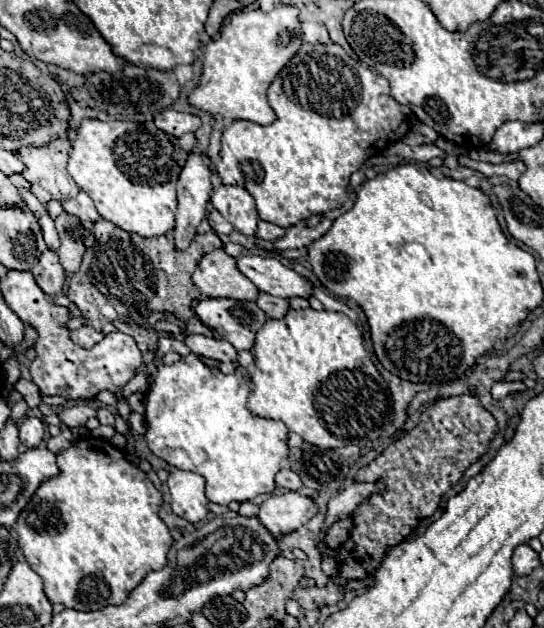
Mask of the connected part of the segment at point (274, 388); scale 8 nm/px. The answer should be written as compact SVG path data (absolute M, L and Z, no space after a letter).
M312 307L308 309L288 309L288 313L282 317L282 319L266 319L264 327L256 333L256 343L254 343L254 373L252 373L252 383L254 383L254 391L250 393L248 397L248 411L258 415L258 417L268 417L268 419L278 419L282 421L292 433L298 433L304 441L320 447L320 449L338 449L338 447L344 447L344 445L358 445L358 447L366 447L366 445L372 445L384 431L384 427L388 423L392 423L392 395L390 395L390 389L386 385L386 381L382 379L380 371L376 369L376 365L372 363L368 351L364 349L364 343L362 343L362 333L360 329L344 315L344 313L334 313L334 311L314 311Z

